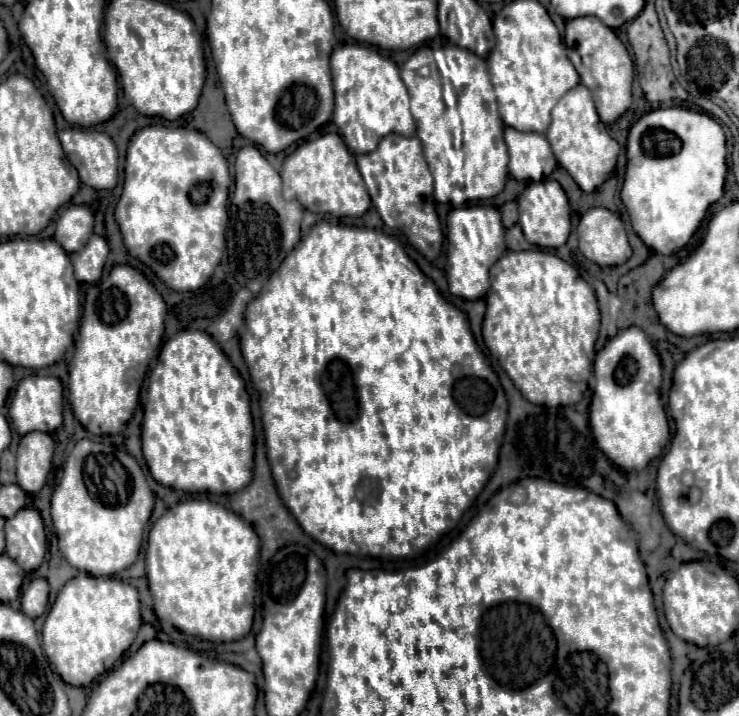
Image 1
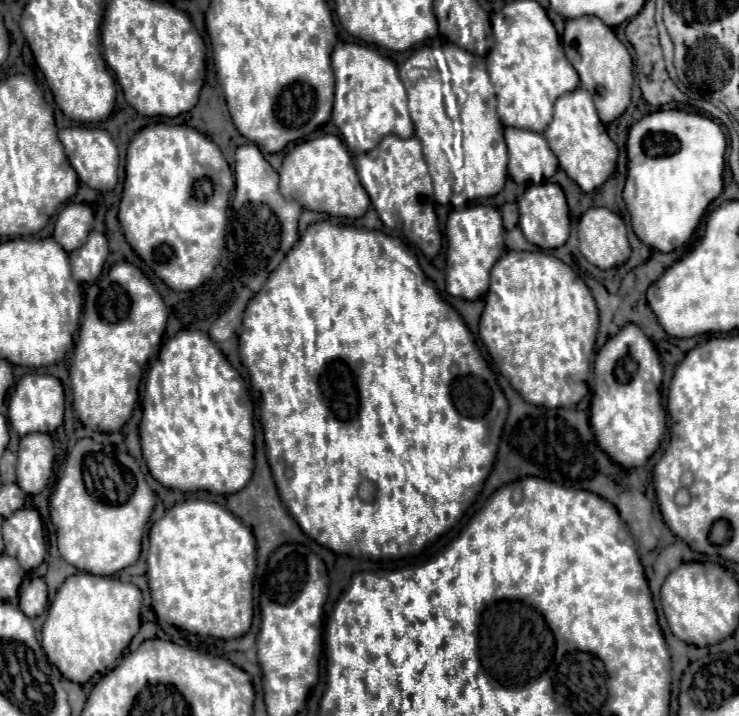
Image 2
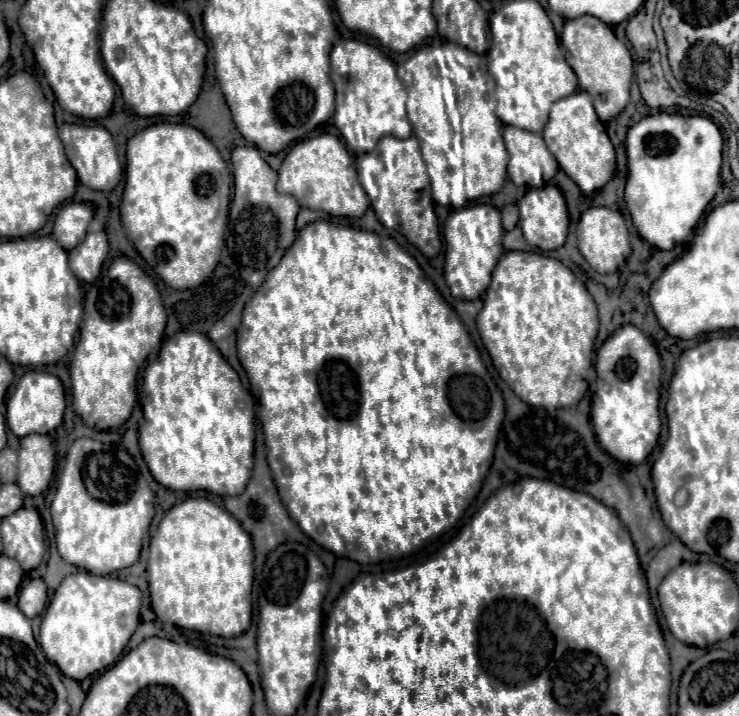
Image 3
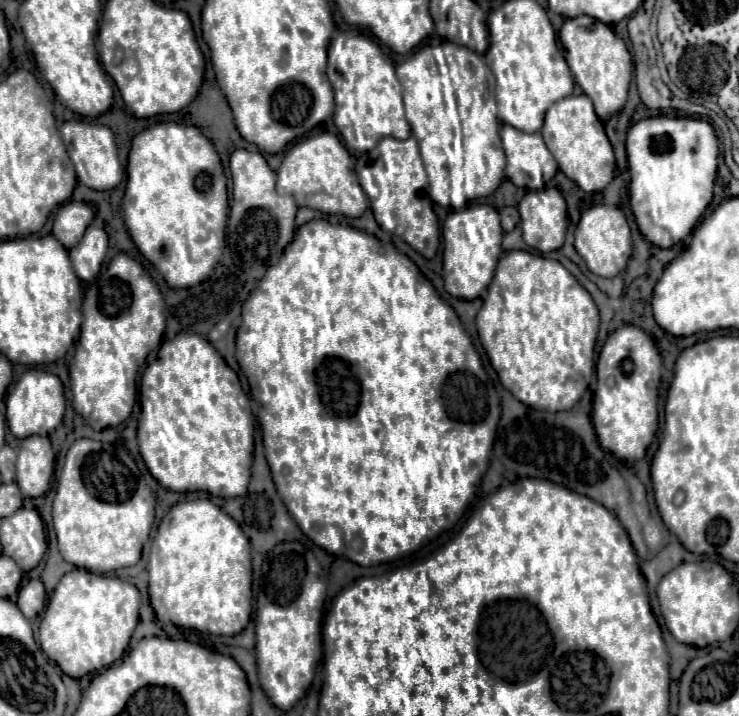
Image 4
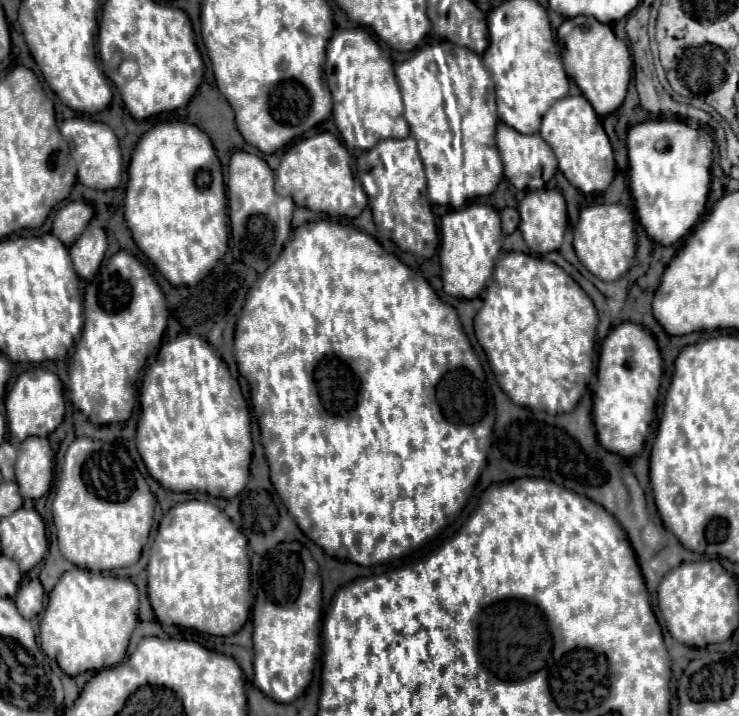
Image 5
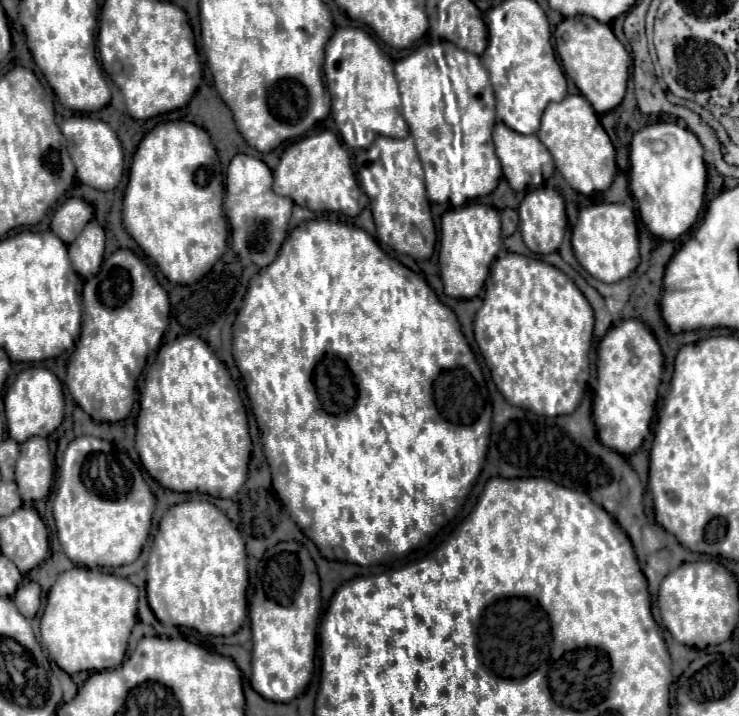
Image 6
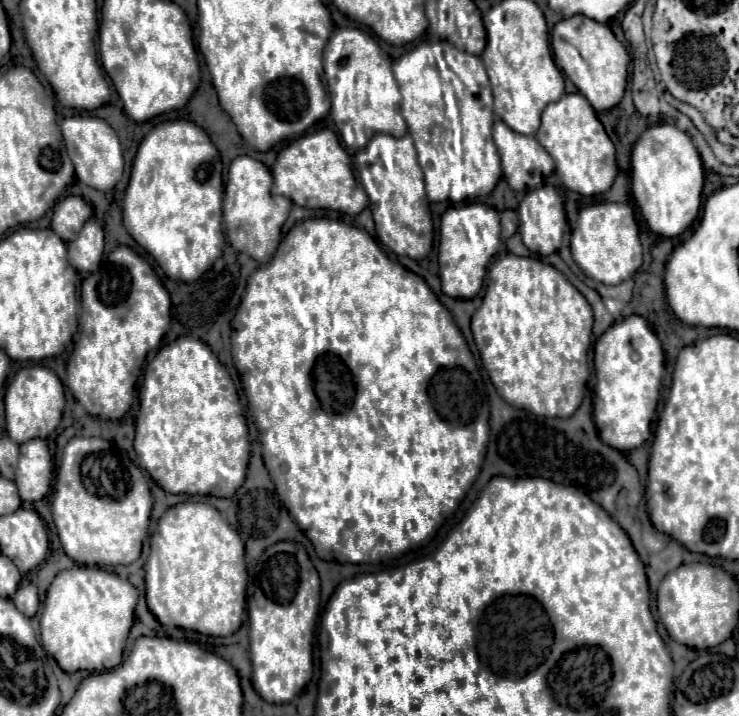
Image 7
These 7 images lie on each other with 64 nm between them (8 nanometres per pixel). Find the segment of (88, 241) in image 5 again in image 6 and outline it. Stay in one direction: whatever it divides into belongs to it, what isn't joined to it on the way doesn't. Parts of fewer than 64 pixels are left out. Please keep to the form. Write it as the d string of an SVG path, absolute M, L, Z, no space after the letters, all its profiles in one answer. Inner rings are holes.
M88 222L84 232L68 244L68 254L74 270L88 278L100 270L104 256L104 230L98 222Z

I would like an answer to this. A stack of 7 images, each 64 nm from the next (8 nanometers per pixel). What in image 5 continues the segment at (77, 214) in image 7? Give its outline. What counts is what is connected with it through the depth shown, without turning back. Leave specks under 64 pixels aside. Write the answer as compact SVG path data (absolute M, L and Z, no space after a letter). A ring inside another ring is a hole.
M72 200L56 212L54 224L52 224L52 234L56 238L60 238L64 246L72 246L78 240L80 232L90 222L92 214L94 214L94 210L88 202Z

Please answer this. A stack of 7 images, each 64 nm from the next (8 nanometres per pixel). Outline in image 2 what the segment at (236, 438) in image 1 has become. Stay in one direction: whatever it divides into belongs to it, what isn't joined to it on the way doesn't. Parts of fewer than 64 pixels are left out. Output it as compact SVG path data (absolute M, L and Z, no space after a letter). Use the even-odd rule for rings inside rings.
M178 332L174 338L169 338L163 342L156 364L146 374L146 392L144 392L142 406L144 406L144 416L142 416L142 422L140 422L142 454L144 454L144 460L148 464L150 474L162 486L172 488L172 490L182 490L182 492L206 490L206 492L212 492L212 494L236 494L248 484L248 480L252 476L252 468L254 468L253 401L248 390L244 388L242 376L230 366L230 362L224 358L220 348L210 340L208 334L204 334L204 332Z

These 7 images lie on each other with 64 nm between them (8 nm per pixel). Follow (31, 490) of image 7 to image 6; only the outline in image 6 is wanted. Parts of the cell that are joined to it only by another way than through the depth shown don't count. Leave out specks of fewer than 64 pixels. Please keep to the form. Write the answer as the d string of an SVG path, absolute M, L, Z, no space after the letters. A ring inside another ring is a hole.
M34 436L20 444L20 456L16 462L16 484L24 502L42 500L48 496L54 476L54 464L50 458L46 438Z

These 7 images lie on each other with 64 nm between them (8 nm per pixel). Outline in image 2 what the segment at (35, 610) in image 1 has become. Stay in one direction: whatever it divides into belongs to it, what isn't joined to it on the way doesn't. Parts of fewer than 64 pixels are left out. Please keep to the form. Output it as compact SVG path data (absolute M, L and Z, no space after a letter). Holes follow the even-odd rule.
M28 578L20 588L20 610L28 618L36 618L46 610L48 592L44 578Z

